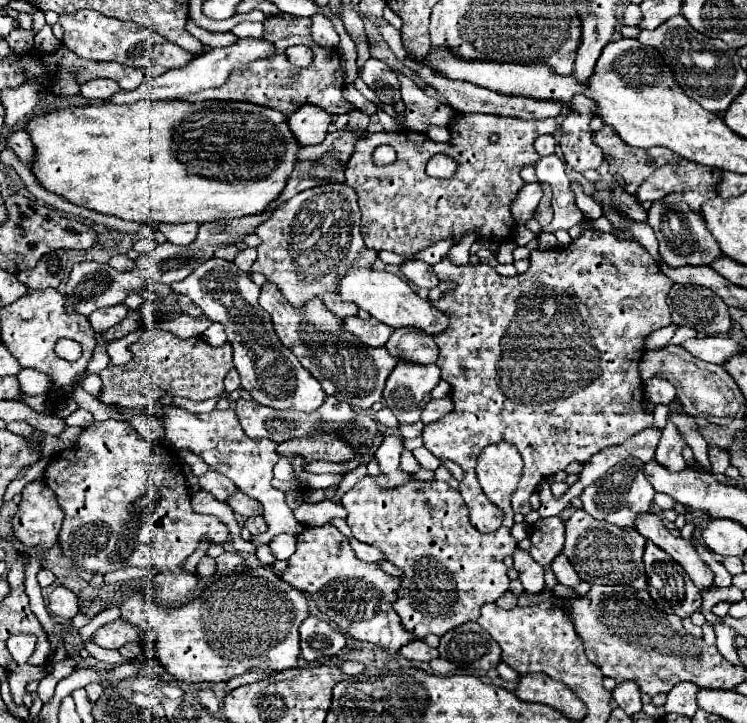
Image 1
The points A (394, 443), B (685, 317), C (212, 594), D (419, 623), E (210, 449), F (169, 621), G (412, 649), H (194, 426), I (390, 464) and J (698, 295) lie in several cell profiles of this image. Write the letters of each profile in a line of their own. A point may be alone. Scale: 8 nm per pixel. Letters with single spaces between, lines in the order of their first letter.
A I
B J
C F
D
E H
G

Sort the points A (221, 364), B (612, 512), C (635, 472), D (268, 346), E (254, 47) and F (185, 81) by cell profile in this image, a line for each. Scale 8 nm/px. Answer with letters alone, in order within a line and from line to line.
A
B C
D
E F

